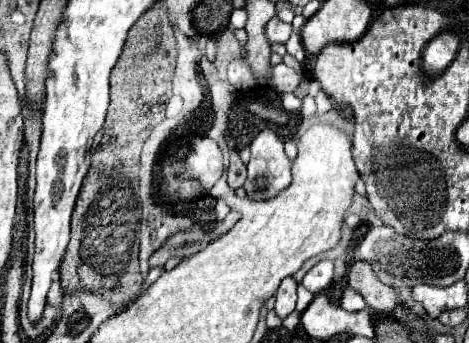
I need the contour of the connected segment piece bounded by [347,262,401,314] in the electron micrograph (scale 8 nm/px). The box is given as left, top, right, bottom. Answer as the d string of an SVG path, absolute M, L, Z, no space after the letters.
M355 262L349 268L347 284L351 284L351 288L355 288L365 298L367 306L371 310L375 310L377 314L389 314L401 302L397 292L393 288L385 286L375 276L375 272L371 270L371 266L367 262Z

